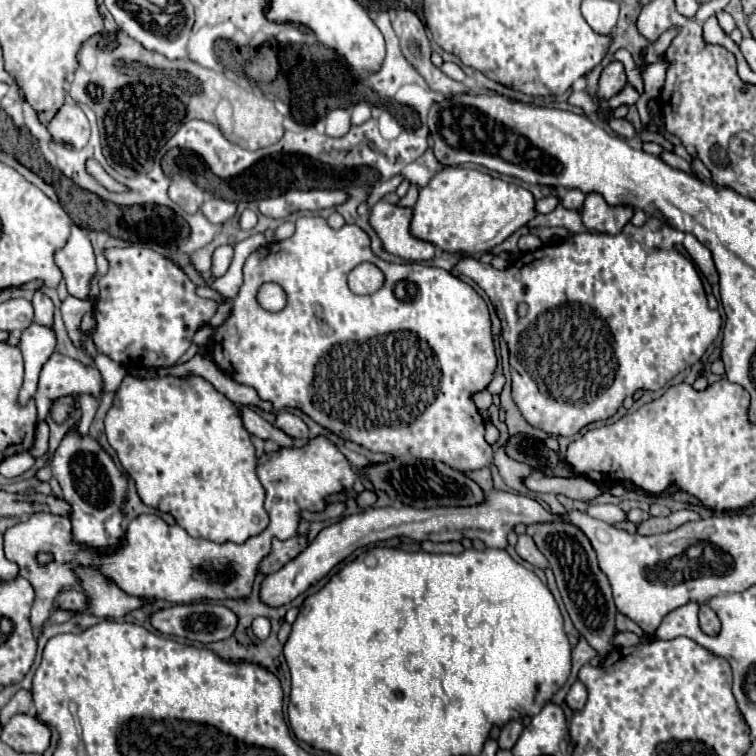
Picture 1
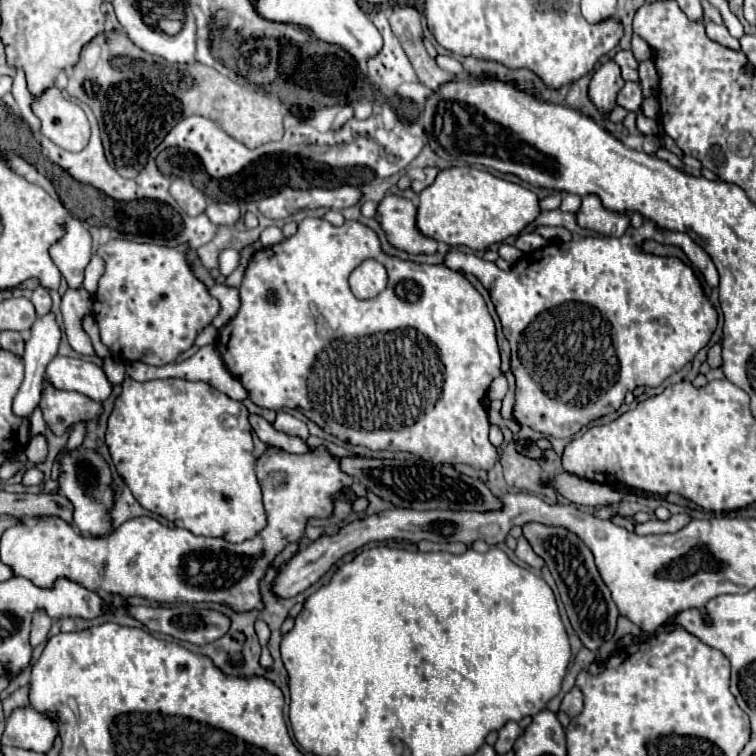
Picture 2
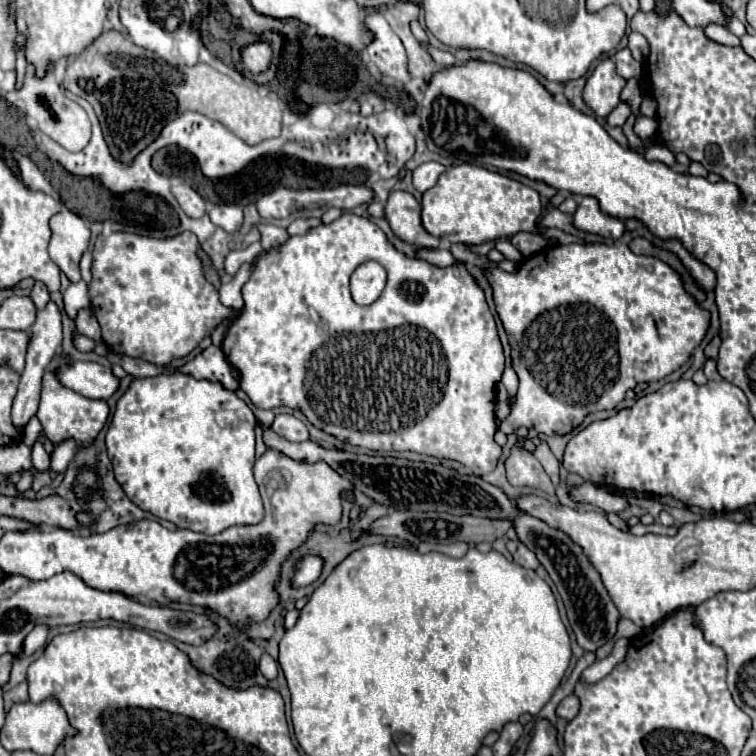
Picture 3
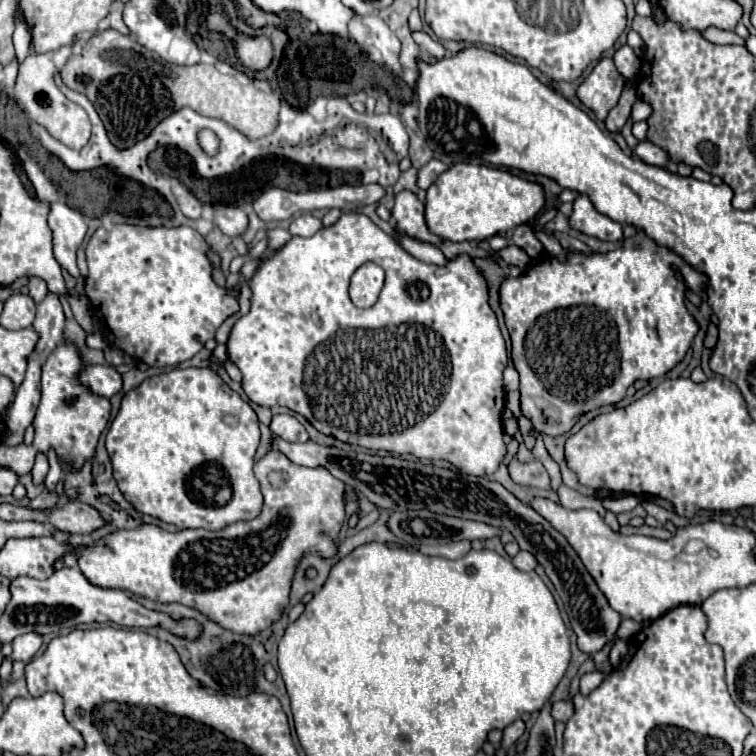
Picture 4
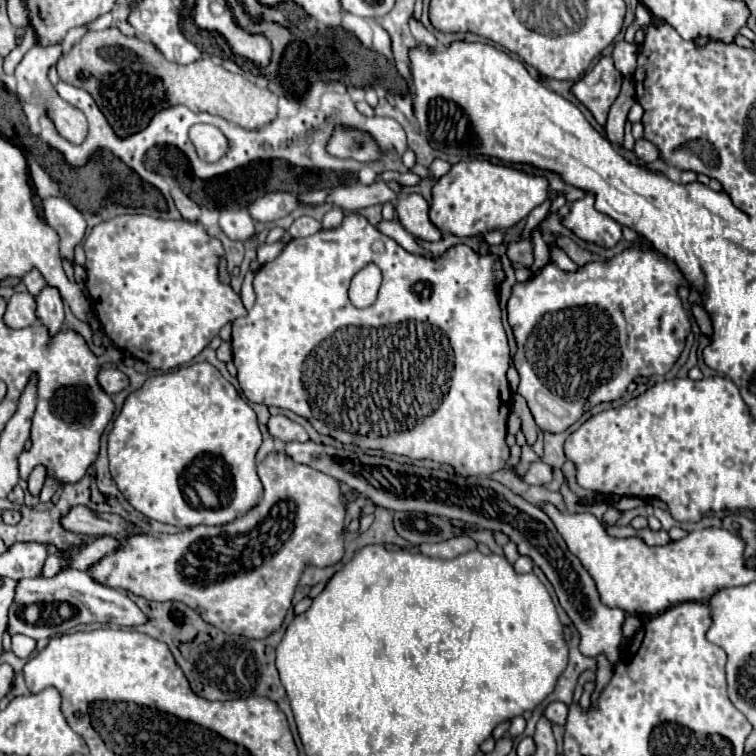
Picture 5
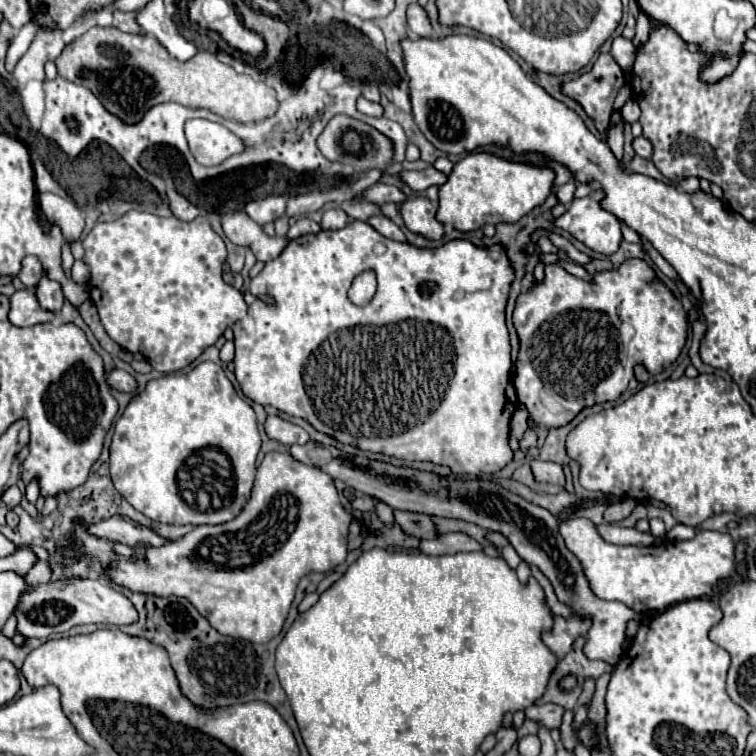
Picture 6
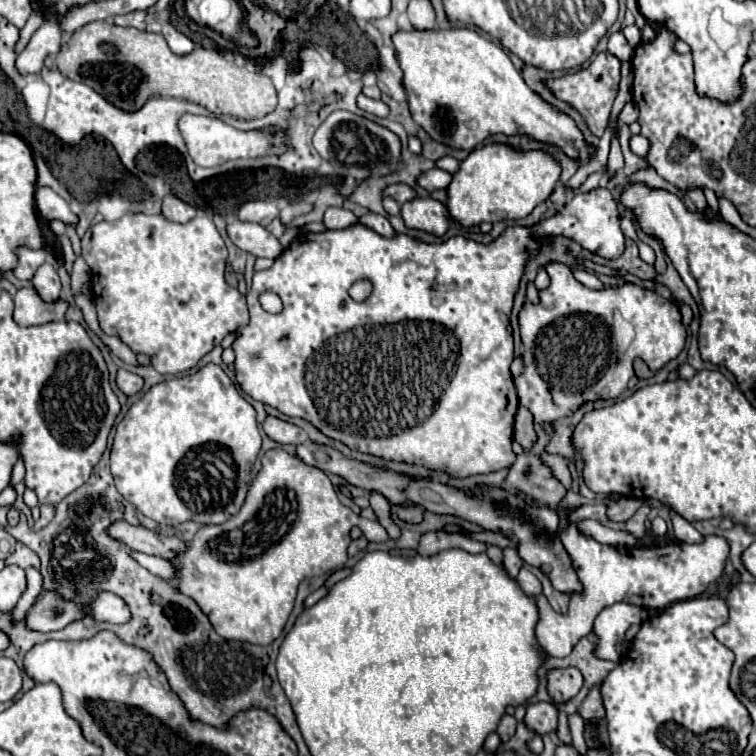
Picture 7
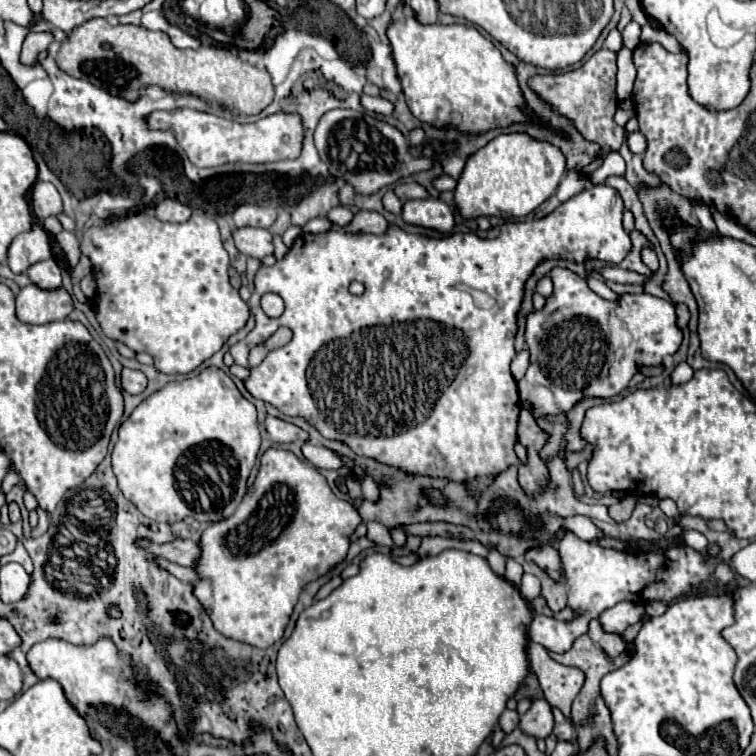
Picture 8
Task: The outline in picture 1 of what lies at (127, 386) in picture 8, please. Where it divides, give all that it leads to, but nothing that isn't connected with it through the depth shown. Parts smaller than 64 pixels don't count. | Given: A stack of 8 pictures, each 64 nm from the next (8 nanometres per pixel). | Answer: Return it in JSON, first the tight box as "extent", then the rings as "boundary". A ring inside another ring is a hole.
{"extent":[36,352,102,420],"boundary":[[[54,352],[42,366],[38,388],[36,388],[36,408],[38,420],[44,420],[52,404],[70,394],[100,394],[102,378],[94,366],[80,364],[68,356]]]}

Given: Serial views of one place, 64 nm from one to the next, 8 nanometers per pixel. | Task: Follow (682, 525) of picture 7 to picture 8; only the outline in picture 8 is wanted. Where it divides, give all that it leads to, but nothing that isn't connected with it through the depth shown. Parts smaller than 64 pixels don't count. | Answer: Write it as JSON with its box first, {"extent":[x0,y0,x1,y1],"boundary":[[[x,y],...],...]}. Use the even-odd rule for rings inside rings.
{"extent":[659,498,708,552],"boundary":[[[667,498],[659,500],[659,507],[672,522],[676,522],[676,524],[680,522],[680,512],[678,512],[676,504],[674,504],[671,499]],[[684,530],[684,532],[682,532],[682,540],[684,540],[688,546],[696,548],[698,552],[704,552],[704,550],[708,548],[706,536],[700,534],[700,532],[696,532],[696,530]]]}

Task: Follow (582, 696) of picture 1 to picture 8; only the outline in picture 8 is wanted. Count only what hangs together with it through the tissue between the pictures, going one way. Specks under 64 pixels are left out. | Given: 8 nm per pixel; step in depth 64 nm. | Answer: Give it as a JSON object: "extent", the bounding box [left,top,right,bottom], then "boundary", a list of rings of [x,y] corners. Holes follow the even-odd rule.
{"extent":[520,700,554,738],"boundary":[[[534,700],[530,710],[522,716],[520,728],[534,738],[546,738],[552,732],[550,724],[554,726],[552,706],[546,700]]]}

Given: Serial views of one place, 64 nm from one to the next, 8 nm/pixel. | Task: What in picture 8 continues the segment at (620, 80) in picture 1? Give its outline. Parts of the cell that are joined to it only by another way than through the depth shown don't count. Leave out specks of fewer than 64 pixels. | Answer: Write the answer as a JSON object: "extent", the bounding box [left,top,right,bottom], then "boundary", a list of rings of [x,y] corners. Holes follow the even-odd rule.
{"extent":[530,48,624,152],"boundary":[[[602,48],[584,66],[566,74],[544,74],[530,78],[530,86],[550,102],[560,114],[572,118],[586,140],[598,142],[604,152],[618,150],[624,140],[624,128],[614,122],[616,100],[616,54]]]}

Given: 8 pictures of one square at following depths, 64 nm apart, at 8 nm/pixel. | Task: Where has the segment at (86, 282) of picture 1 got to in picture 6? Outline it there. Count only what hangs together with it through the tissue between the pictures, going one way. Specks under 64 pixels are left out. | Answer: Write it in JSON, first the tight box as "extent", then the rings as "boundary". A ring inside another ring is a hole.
{"extent":[38,192,84,244],"boundary":[[[50,192],[40,194],[38,200],[48,222],[60,226],[68,244],[80,240],[80,234],[84,230],[84,216],[82,216],[82,210],[74,204],[74,200],[60,198]]]}

